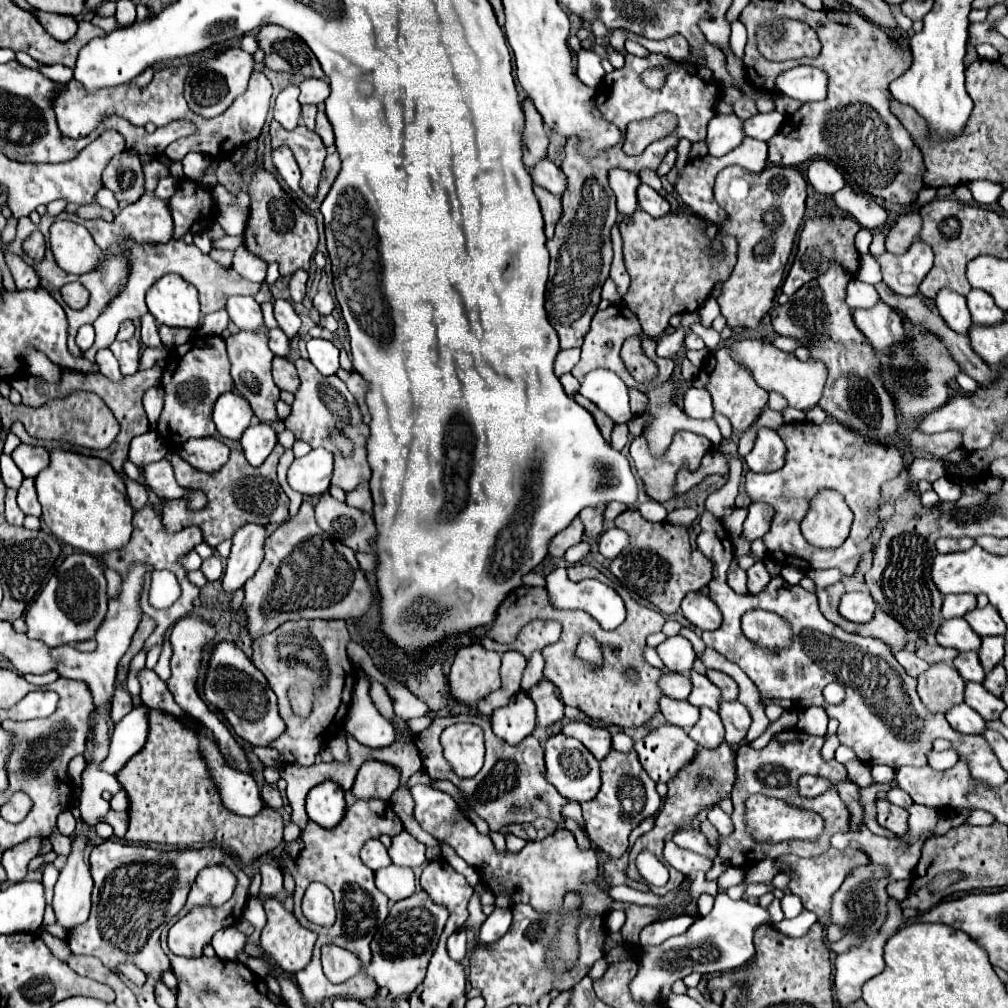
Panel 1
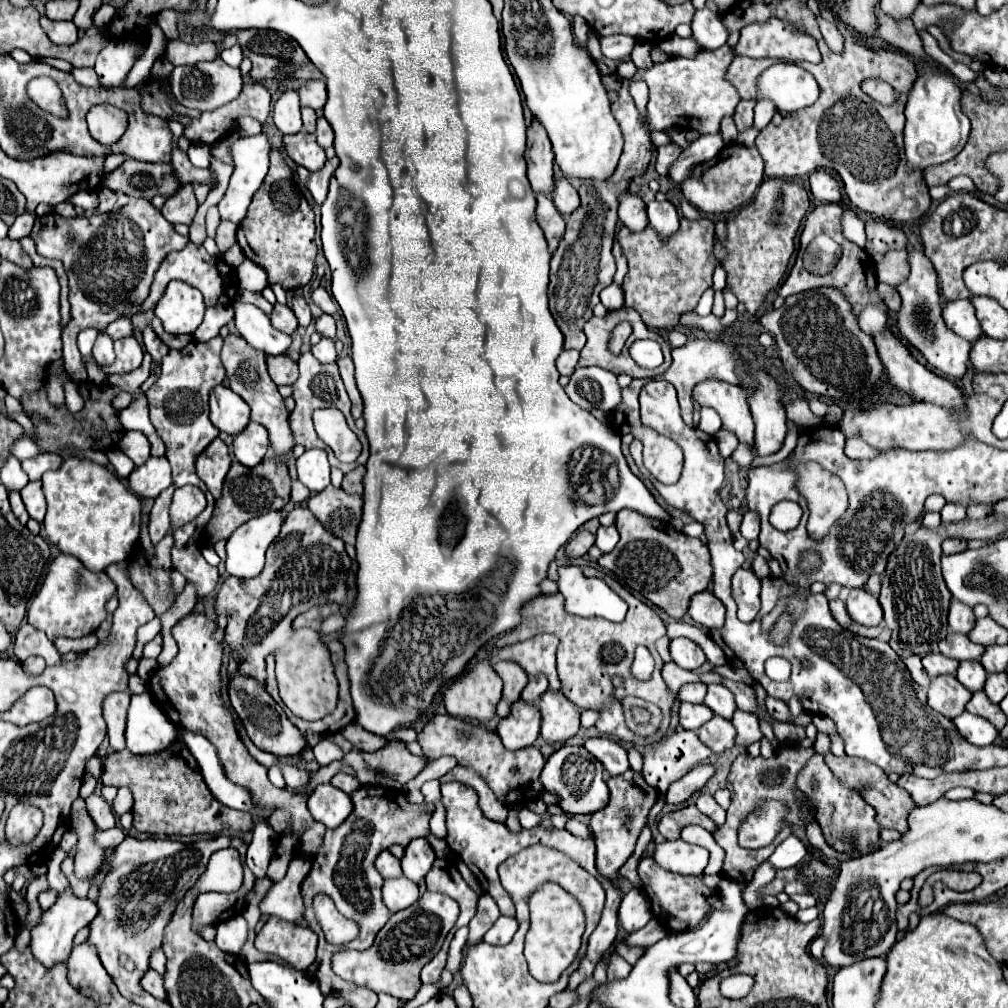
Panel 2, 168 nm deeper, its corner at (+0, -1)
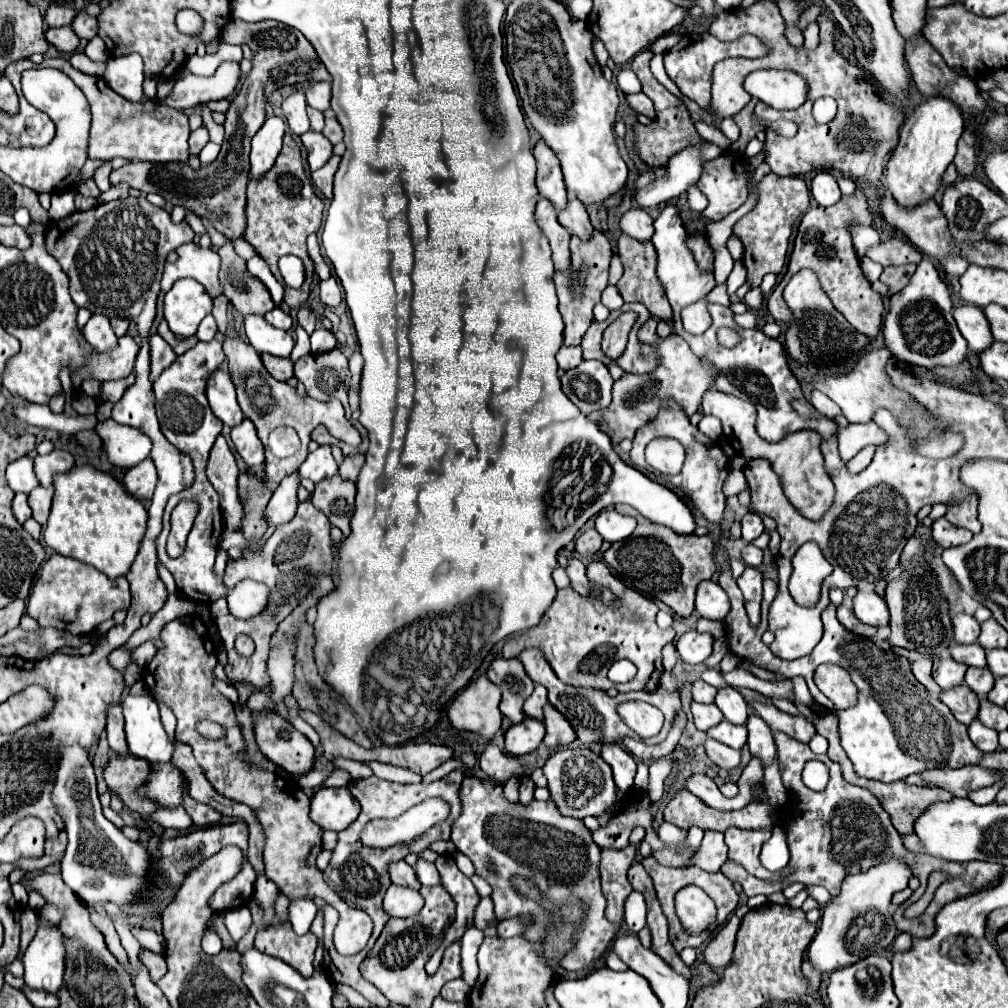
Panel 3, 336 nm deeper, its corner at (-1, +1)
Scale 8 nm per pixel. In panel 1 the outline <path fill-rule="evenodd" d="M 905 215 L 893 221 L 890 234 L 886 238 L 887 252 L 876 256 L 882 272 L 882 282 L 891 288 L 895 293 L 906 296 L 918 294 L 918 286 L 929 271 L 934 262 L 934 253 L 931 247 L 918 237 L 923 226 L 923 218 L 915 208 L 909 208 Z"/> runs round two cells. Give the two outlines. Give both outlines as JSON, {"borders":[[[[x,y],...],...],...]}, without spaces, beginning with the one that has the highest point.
{"borders":[[[[909,208],[905,215],[893,221],[890,234],[886,238],[886,249],[888,253],[901,254],[907,251],[909,245],[918,237],[923,226],[923,218],[915,208]]],[[[916,237],[907,251],[901,254],[885,252],[876,256],[882,272],[882,282],[895,293],[906,296],[918,294],[918,286],[934,262],[934,253],[931,247]]]]}

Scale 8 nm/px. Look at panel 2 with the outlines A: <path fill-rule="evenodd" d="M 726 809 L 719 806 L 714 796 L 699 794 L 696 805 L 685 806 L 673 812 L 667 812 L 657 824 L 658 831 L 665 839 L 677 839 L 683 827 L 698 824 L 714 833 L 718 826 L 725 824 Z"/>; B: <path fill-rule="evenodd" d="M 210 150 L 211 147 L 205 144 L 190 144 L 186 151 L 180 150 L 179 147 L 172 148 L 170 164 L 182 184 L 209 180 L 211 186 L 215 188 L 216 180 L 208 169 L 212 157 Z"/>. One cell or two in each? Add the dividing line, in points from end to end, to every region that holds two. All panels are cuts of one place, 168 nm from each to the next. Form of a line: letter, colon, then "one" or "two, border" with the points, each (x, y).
A: two, border (696, 804), (696, 807), (701, 812), (708, 815), (718, 825)
B: two, border (186, 150), (188, 158), (194, 165), (207, 169)

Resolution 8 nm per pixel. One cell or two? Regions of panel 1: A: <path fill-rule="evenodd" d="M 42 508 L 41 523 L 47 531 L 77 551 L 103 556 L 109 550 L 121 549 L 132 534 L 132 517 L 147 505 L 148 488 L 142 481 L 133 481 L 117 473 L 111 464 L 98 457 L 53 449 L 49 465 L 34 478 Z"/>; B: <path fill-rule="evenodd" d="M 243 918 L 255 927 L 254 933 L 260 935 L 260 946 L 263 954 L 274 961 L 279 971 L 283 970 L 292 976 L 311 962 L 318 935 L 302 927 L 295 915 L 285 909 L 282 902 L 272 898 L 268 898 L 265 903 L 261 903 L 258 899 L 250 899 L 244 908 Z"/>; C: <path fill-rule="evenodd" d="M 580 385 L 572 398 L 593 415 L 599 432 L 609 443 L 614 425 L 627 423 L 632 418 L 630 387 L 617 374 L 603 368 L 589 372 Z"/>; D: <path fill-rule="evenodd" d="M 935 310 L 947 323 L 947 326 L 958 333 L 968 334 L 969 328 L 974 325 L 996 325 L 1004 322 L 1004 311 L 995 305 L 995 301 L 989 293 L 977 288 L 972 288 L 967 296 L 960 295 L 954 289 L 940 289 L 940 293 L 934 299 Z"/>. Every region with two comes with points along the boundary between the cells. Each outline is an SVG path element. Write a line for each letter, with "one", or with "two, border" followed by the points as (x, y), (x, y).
A: two, border (117, 473), (125, 485), (128, 503), (134, 510)
B: two, border (263, 903), (265, 923), (260, 934)
C: two, border (578, 392), (600, 408), (615, 423)
D: two, border (966, 296), (966, 306), (972, 323)

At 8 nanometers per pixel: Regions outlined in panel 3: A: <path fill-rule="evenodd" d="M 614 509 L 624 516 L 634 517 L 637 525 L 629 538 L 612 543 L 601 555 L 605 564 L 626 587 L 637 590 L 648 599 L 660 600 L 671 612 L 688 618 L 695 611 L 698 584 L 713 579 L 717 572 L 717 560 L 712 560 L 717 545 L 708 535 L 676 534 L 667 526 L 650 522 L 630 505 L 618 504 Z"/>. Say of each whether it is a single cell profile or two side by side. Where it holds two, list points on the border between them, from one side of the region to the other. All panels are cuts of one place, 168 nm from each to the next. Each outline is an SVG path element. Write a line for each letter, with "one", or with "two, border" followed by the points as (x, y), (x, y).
A: one

